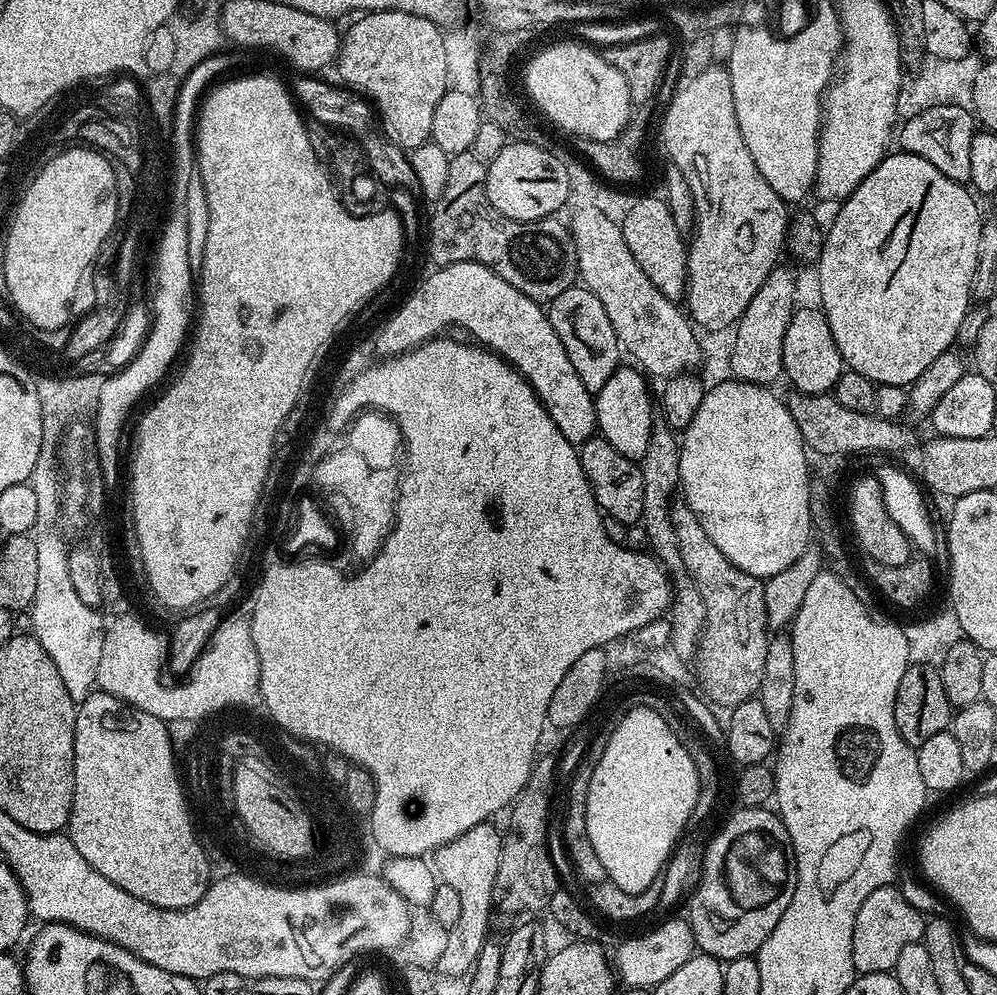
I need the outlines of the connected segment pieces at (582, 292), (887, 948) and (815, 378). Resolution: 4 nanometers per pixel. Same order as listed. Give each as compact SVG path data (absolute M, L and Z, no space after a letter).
M573 286L562 290L558 298L549 300L546 311L550 326L554 326L554 334L558 334L582 386L586 386L586 390L594 394L600 392L610 379L610 374L614 374L622 364L622 349L602 302L598 302L598 298L589 288Z
M885 886L874 890L874 894L870 894L870 898L866 898L866 902L862 902L862 910L858 910L858 918L854 918L854 938L852 939L852 957L854 958L854 966L856 967L857 973L863 974L866 972L892 972L896 967L898 962L898 957L900 951L904 949L905 946L910 946L911 944L921 943L924 939L924 925L926 923L925 917L920 917L920 912L903 896L902 893L896 889L896 886Z
M797 307L790 318L790 326L786 326L786 338L782 338L783 375L793 389L806 395L822 395L835 389L841 372L846 365L840 356L838 346L834 342L834 334L830 334L830 322L819 307Z

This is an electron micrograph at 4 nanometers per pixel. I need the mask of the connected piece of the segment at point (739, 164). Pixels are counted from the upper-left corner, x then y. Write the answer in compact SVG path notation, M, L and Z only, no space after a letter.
M727 67L707 68L698 78L687 78L683 83L664 112L660 132L664 135L667 159L682 170L690 186L696 211L696 226L690 233L688 248L686 312L693 325L706 332L717 332L735 325L750 298L758 294L758 286L762 286L770 270L781 263L780 251L783 253L786 248L790 208L781 196L770 190L770 182L762 178L762 170L754 166L754 158L750 158L750 150L746 150L746 142L742 142L738 114L734 114L734 86Z

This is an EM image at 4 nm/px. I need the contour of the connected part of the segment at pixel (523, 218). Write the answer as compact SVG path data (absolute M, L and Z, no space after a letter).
M510 142L498 158L487 161L484 185L490 206L494 206L498 214L506 214L506 218L514 218L518 222L530 222L547 220L559 213L556 211L567 202L568 192L571 193L573 187L568 177L568 164L546 149L539 144Z

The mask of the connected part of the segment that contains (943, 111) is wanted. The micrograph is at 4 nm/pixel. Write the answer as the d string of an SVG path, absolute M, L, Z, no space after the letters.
M936 104L903 121L898 132L898 144L900 140L899 147L903 151L926 158L926 162L946 174L946 178L967 182L970 178L970 142L976 131L978 128L971 111L962 106Z

